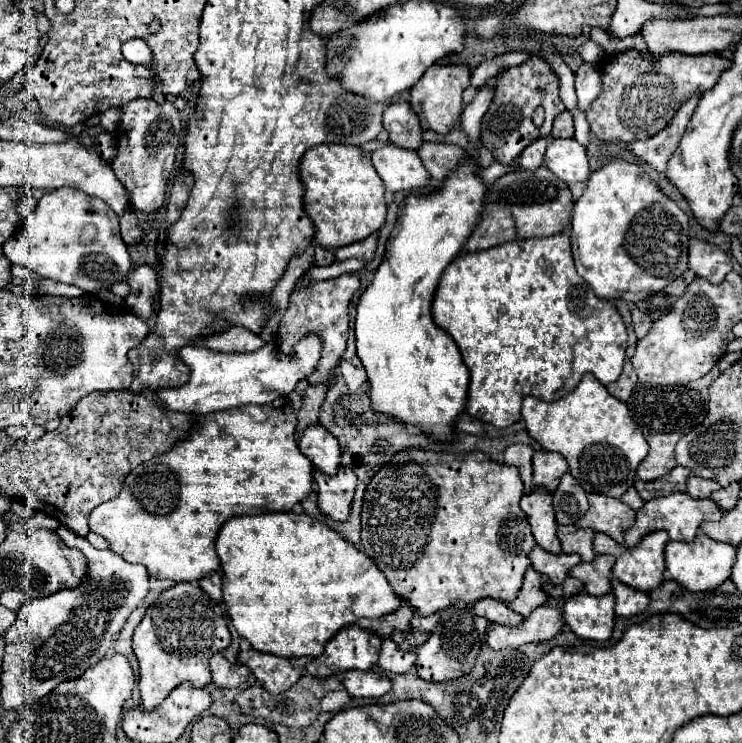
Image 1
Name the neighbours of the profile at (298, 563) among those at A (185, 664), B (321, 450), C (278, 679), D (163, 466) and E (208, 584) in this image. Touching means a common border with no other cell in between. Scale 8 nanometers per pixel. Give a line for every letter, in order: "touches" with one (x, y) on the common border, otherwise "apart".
A: touches (224, 610)
B: apart
C: touches (280, 656)
D: touches (235, 516)
E: touches (221, 585)

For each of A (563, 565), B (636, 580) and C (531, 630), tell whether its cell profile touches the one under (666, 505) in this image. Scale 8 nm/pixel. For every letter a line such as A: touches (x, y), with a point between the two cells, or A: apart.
A: apart
B: touches (648, 533)
C: apart

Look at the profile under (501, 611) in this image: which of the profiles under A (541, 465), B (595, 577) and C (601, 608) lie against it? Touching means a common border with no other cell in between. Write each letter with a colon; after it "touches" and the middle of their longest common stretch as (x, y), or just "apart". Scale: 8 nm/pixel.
A: apart
B: apart
C: apart

